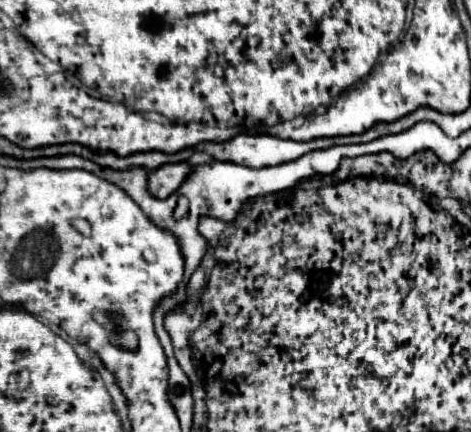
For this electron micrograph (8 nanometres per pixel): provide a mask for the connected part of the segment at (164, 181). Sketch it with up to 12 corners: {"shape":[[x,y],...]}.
{"shape":[[187,161],[149,175],[149,193],[169,197],[189,177]]}

